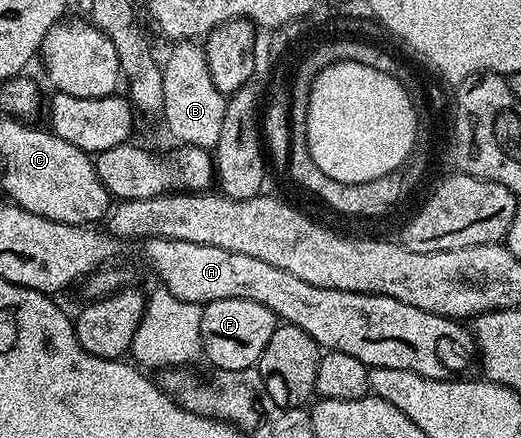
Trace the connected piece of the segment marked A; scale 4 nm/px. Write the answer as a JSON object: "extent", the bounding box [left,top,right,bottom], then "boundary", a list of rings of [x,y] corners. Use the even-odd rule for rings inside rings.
{"extent":[141,237,476,381],"boundary":[[[147,237],[141,242],[142,253],[154,273],[166,284],[165,292],[181,301],[207,305],[216,299],[248,299],[252,303],[260,303],[274,312],[274,316],[285,324],[300,327],[300,331],[308,331],[312,339],[323,350],[344,351],[344,355],[356,355],[370,369],[380,367],[396,367],[400,371],[412,371],[416,375],[424,375],[428,379],[441,381],[462,375],[470,356],[475,356],[476,342],[474,334],[466,329],[461,320],[453,317],[441,317],[432,311],[420,311],[420,307],[412,307],[408,303],[400,303],[391,297],[381,297],[371,293],[353,293],[328,287],[312,287],[312,283],[304,283],[304,279],[296,279],[288,271],[280,267],[272,267],[272,263],[264,263],[264,259],[256,259],[252,255],[240,255],[240,251],[228,251],[224,247],[212,247],[204,243],[184,243],[180,239],[164,239],[163,237]]]}

